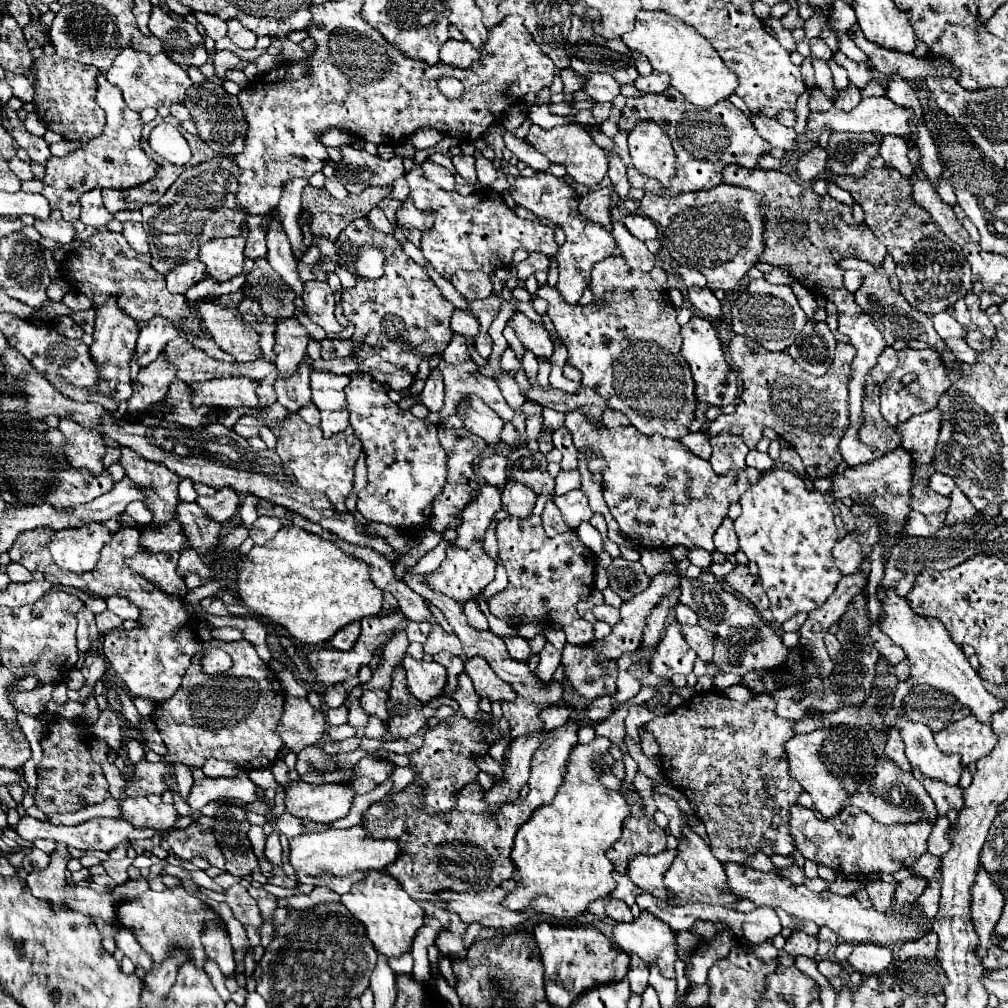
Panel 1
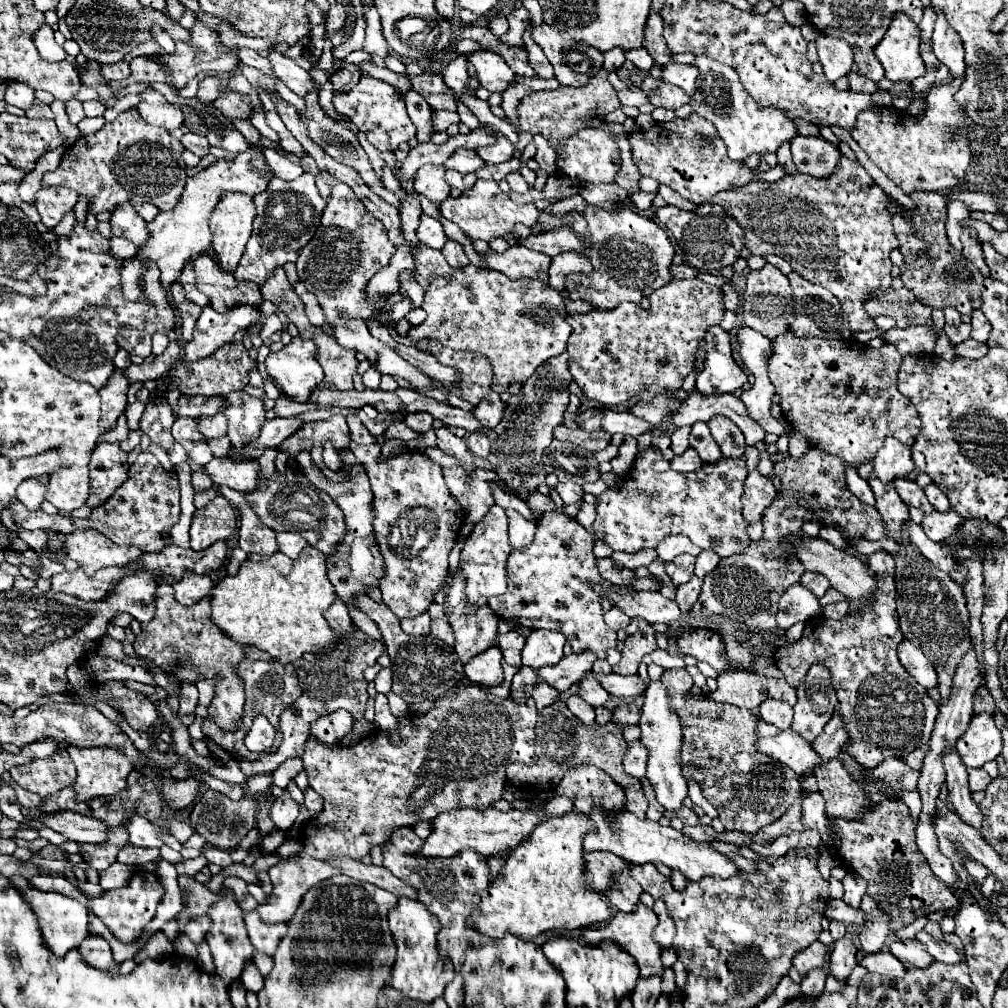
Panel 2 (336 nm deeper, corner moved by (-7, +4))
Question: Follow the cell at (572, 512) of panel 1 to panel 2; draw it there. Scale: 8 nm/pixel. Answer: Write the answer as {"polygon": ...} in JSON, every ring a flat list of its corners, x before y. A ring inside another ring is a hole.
{"polygon":[[563,482,563,484,557,484,555,486,557,494,561,496,561,500,565,504,575,504,583,498,583,488,579,484,573,484,573,482]]}

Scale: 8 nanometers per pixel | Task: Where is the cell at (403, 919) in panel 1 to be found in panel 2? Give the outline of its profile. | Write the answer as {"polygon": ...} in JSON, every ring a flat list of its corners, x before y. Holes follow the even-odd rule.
{"polygon":[[399,898,399,906,389,912,389,926,393,930,397,944,397,960,393,964,391,986,399,990,405,998,425,1004,443,996,445,986,453,980,453,972,449,968,449,962,439,958,437,948,437,932,441,930,439,920,421,902]]}

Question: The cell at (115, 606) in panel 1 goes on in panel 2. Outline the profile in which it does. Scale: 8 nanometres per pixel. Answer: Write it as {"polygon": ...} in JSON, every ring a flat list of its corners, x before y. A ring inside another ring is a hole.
{"polygon":[[187,574,187,576,183,576,181,582,173,584,173,588,175,588,175,600,179,604,183,604,183,606,193,606,201,598,209,598,213,586,215,586,215,582,209,576]]}

